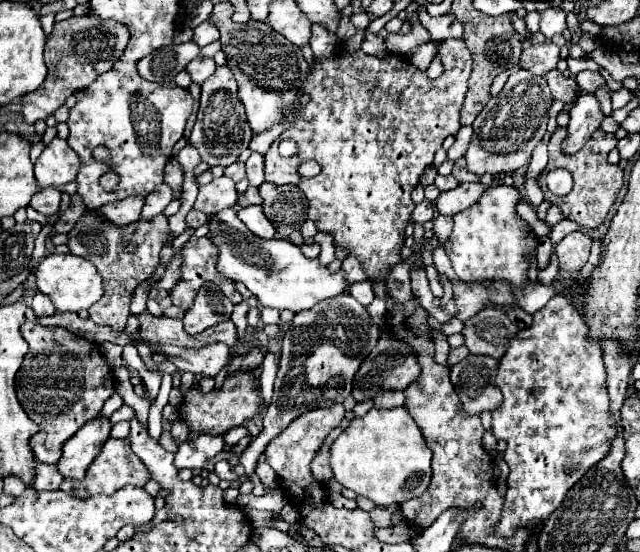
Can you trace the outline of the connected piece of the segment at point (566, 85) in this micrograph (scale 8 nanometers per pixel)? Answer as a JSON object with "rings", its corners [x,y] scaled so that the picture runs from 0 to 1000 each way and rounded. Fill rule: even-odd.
{"rings":[[[858,129],[852,136],[855,150],[858,150],[858,161],[864,168],[864,179],[877,179],[883,190],[895,187],[905,172],[905,158],[898,150],[898,143],[892,143],[889,136],[880,136],[873,129]]]}

